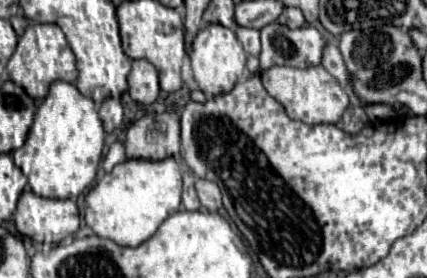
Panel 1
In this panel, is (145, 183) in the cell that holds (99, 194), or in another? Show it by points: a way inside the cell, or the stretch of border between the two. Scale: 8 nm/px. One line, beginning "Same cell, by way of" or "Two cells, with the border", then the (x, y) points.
Same cell, by way of (148, 191)

